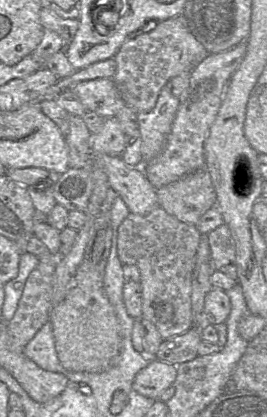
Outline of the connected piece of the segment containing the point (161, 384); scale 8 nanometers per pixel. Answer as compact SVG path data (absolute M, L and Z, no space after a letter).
M151 359L148 365L141 369L133 381L133 389L153 400L158 400L162 393L175 382L176 365Z

